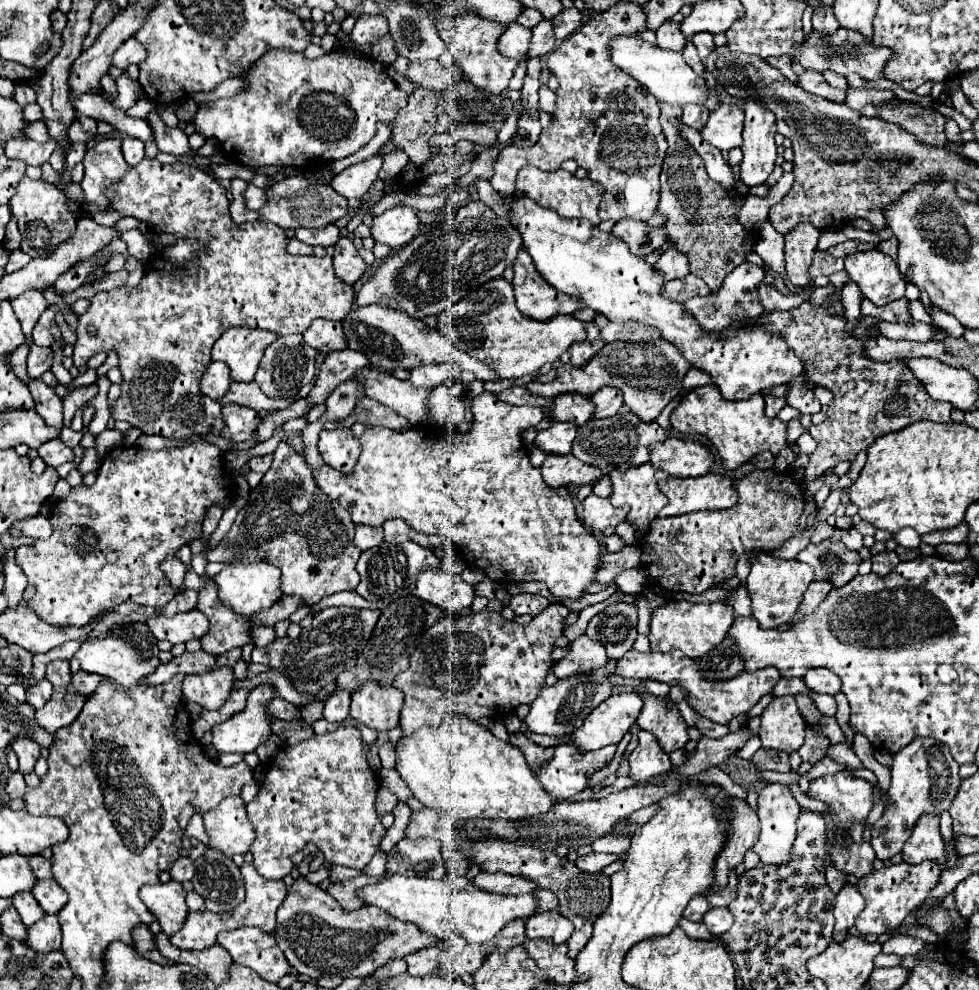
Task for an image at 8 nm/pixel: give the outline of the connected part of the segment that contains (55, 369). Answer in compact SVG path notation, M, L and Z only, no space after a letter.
M58 347L58 353L52 353L54 355L54 365L52 365L52 373L54 373L54 377L56 377L56 381L60 383L60 385L70 385L72 383L72 375L62 367L62 349Z

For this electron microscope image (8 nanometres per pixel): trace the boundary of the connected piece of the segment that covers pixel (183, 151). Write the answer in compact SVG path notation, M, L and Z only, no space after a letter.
M152 109L146 117L148 123L152 123L152 131L156 131L156 145L160 151L172 153L176 157L180 155L188 155L190 145L188 145L188 135L182 129L170 129L168 125L164 125L164 121L160 119L158 111Z

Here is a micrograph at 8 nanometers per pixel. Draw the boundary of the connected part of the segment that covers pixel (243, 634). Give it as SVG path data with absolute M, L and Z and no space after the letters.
M208 581L208 585L200 589L198 609L210 621L208 635L200 639L202 649L206 653L222 655L232 651L234 647L244 647L248 643L254 643L250 633L250 621L246 617L236 615L230 607L224 607L224 603L220 603L214 581Z

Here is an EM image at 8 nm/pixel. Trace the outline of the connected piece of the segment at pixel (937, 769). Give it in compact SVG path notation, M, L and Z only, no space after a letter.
M914 739L908 747L894 755L892 783L888 787L888 803L884 815L872 825L870 845L878 859L888 861L902 851L912 827L922 815L942 815L950 809L956 791L960 789L958 763L952 759L950 749L936 739Z

